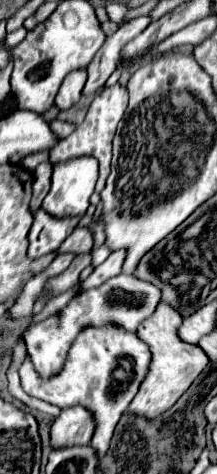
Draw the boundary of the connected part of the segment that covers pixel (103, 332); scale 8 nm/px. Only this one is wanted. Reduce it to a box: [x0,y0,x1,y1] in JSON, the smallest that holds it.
[19,325,151,457]

